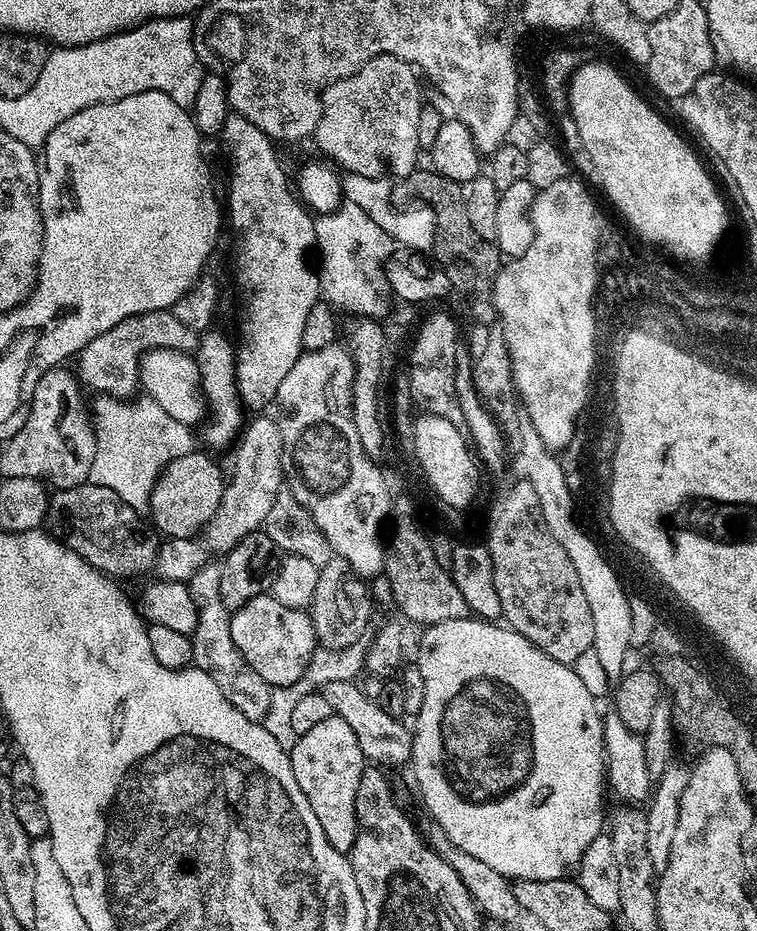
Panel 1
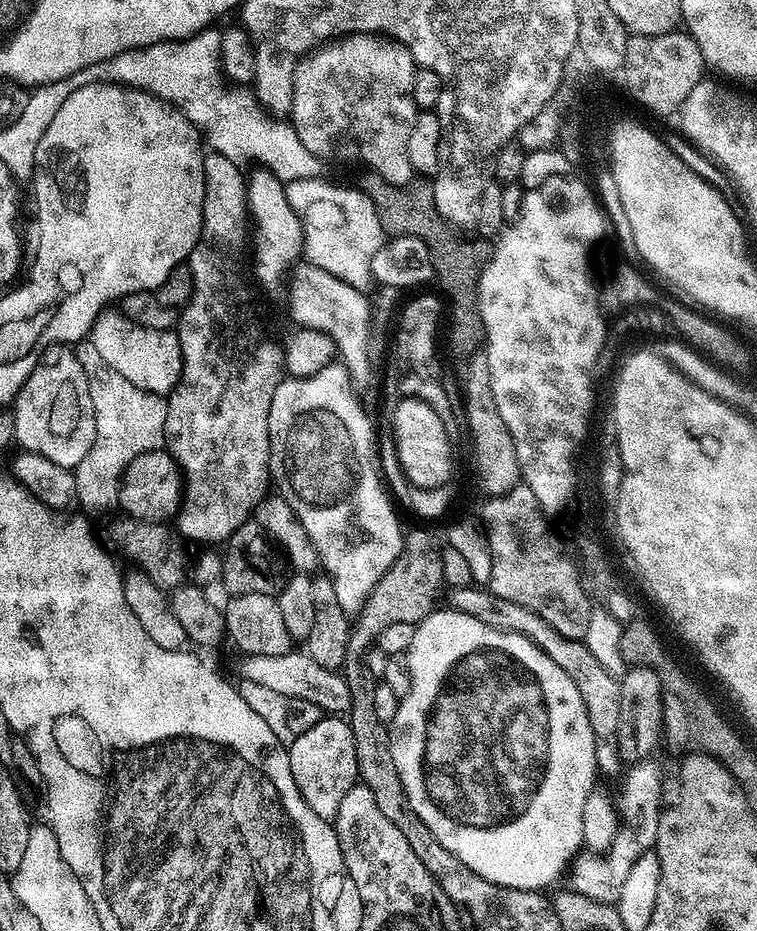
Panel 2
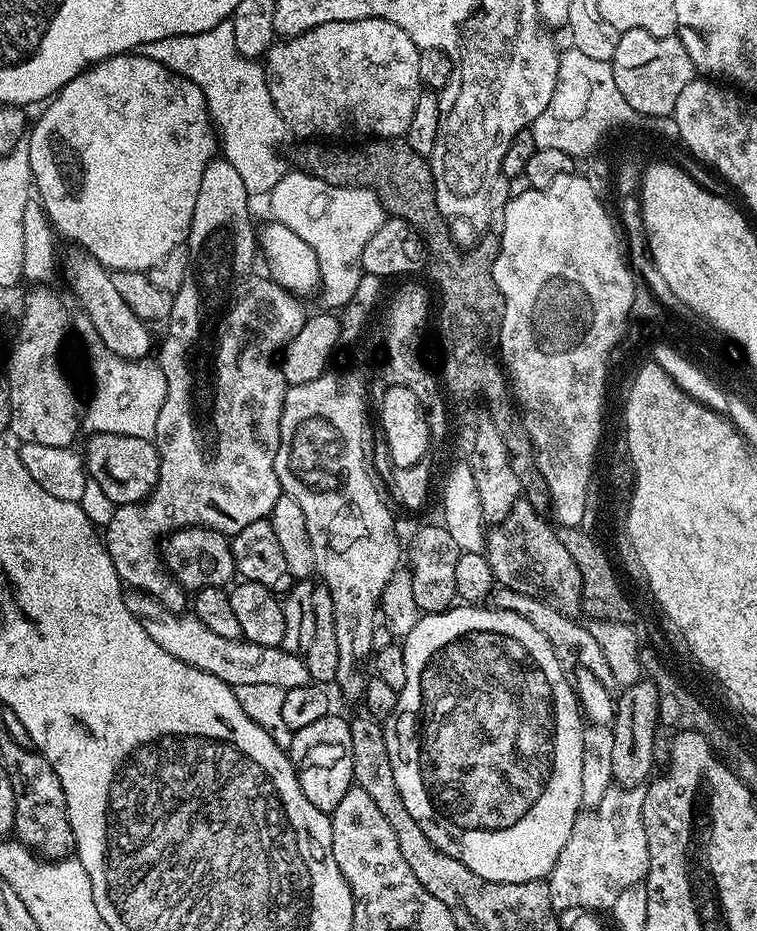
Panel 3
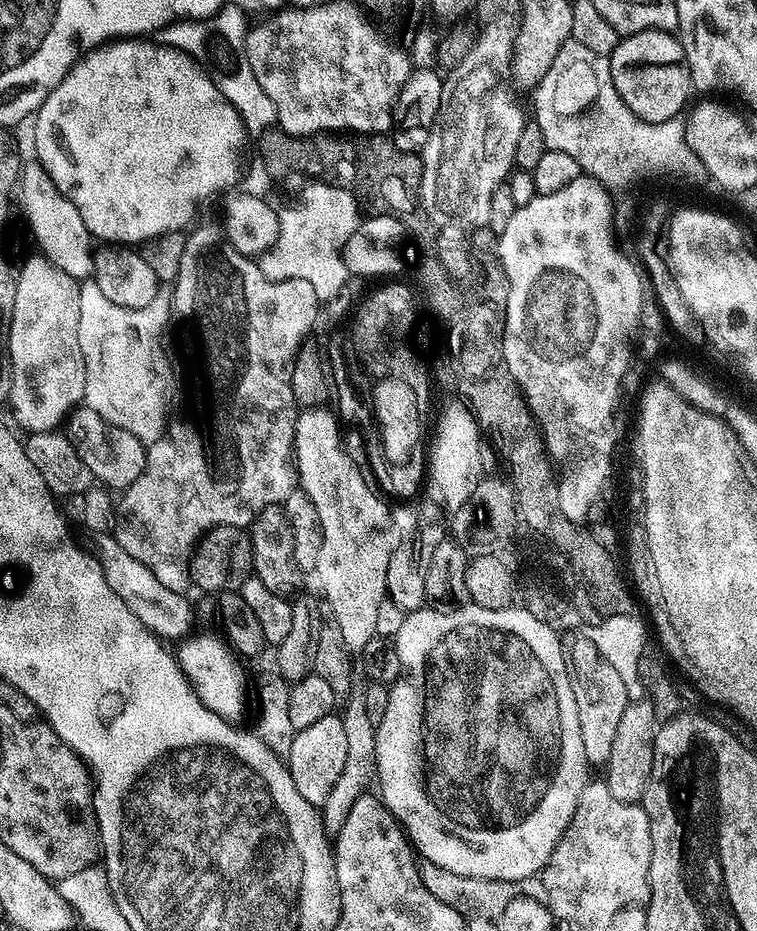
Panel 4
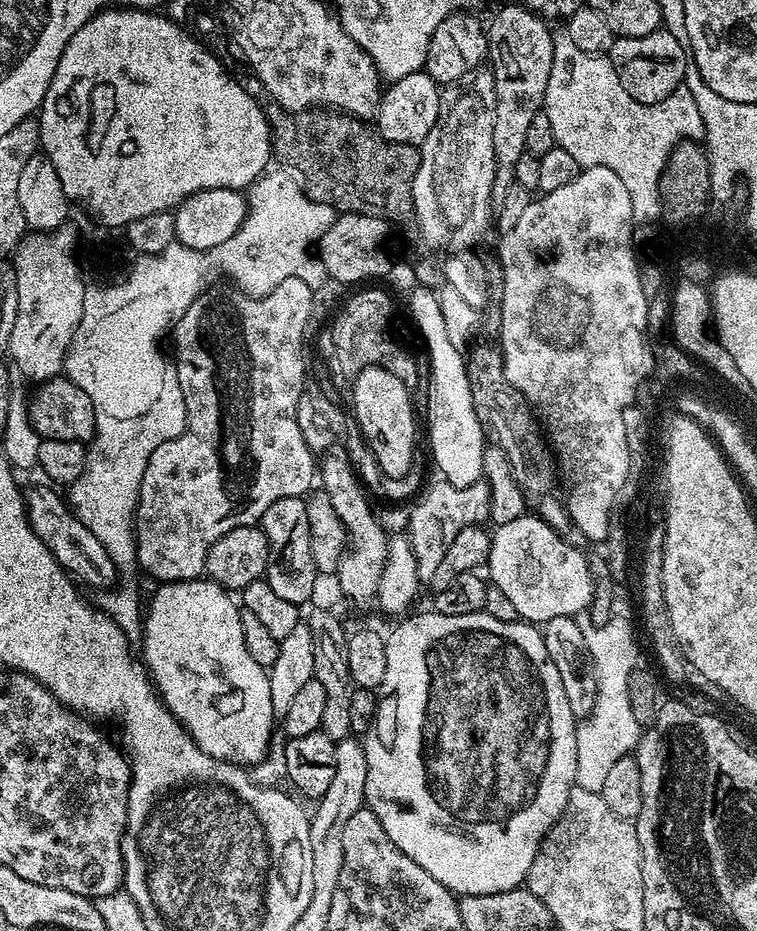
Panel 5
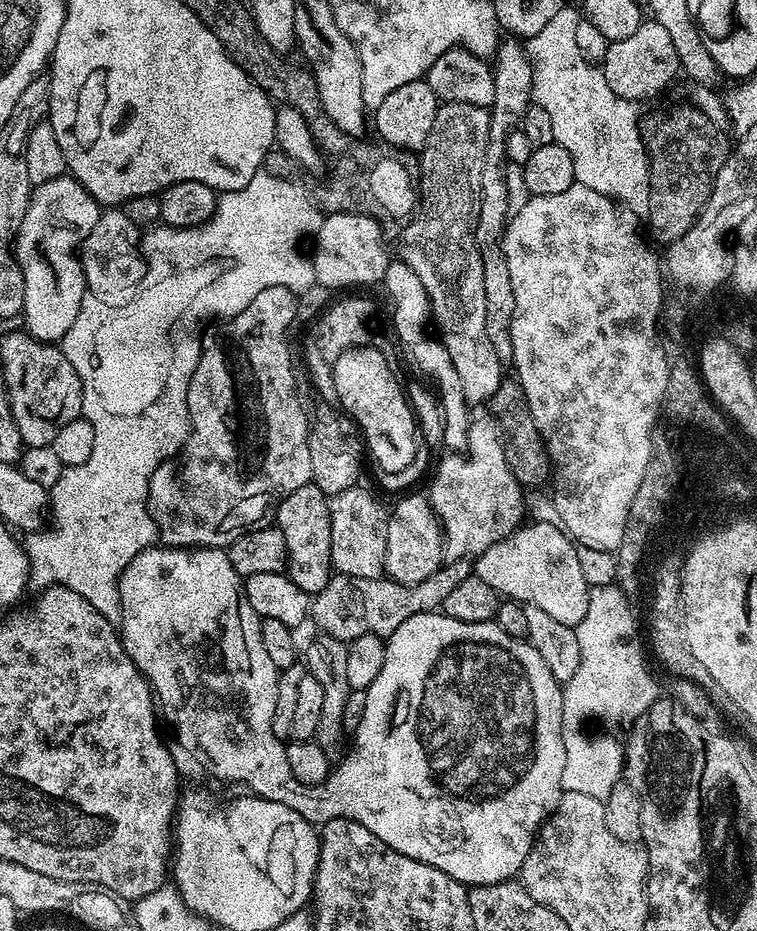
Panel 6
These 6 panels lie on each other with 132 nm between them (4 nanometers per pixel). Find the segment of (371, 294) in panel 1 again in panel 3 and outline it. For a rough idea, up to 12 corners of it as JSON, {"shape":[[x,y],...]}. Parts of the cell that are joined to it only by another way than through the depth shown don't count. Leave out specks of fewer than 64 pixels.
{"shape":[[299,170],[271,214],[312,246],[325,309],[358,287],[386,213],[371,188]]}

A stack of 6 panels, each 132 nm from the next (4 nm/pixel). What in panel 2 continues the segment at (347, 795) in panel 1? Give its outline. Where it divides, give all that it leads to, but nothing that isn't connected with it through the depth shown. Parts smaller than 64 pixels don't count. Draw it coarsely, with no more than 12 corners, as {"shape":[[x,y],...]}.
{"shape":[[325,715],[287,747],[310,810],[332,822],[358,783],[347,719]]}

